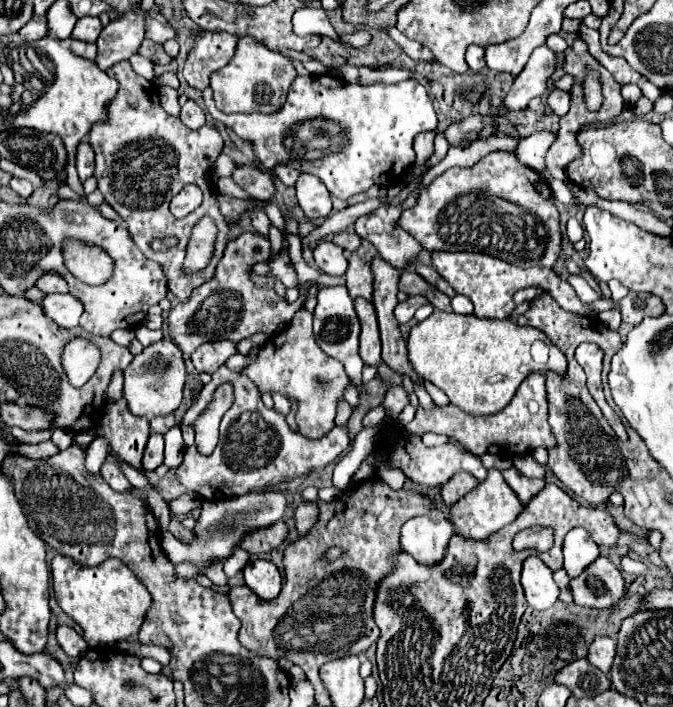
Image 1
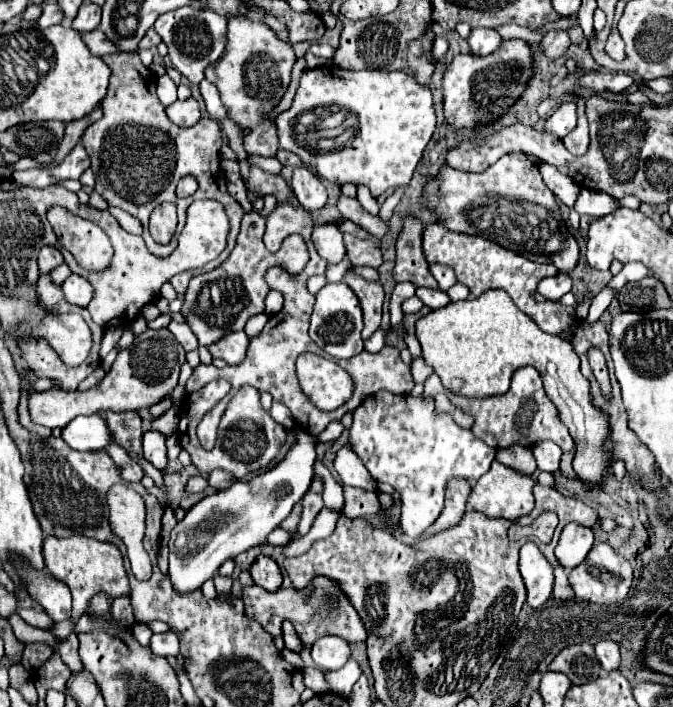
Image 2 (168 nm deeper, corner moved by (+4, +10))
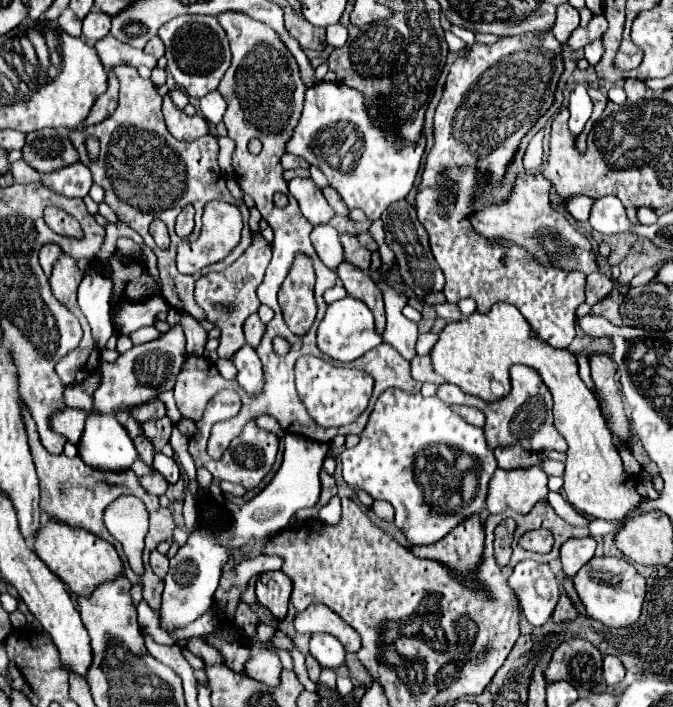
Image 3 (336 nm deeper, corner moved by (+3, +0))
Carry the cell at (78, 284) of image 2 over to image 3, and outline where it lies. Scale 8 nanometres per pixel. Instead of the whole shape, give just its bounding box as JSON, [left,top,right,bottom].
[78,274,114,348]

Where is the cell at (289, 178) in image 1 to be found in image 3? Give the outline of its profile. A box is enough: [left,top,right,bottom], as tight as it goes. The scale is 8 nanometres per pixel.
[282,154,310,170]

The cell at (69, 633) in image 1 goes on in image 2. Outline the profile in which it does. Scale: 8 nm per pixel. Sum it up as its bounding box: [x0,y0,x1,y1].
[17,608,53,630]

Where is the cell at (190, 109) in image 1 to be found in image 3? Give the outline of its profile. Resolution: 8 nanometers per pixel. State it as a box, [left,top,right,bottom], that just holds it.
[162,96,210,142]

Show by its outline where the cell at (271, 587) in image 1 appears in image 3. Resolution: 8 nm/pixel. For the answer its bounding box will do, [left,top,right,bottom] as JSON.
[256,572,292,622]

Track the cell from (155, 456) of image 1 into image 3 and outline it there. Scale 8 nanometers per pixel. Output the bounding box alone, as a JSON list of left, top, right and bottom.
[152,452,180,484]

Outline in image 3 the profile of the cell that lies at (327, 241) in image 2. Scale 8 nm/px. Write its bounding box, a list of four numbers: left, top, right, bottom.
[310,224,344,270]

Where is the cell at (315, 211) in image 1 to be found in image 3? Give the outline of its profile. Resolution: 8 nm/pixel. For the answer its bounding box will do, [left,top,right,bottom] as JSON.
[288,178,334,226]

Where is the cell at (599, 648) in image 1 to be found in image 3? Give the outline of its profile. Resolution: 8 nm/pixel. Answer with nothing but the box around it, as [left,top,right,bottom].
[604,656,624,686]

